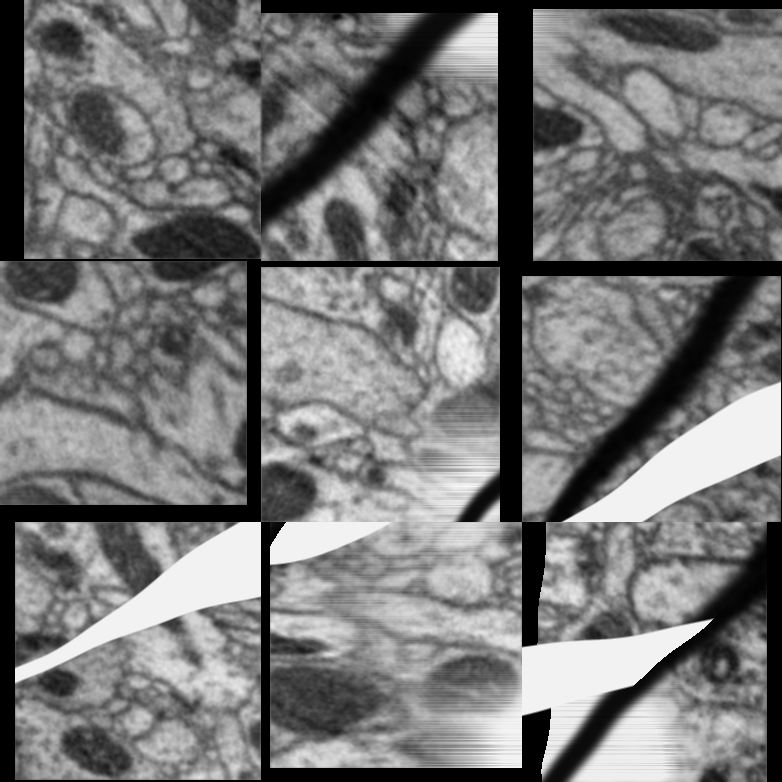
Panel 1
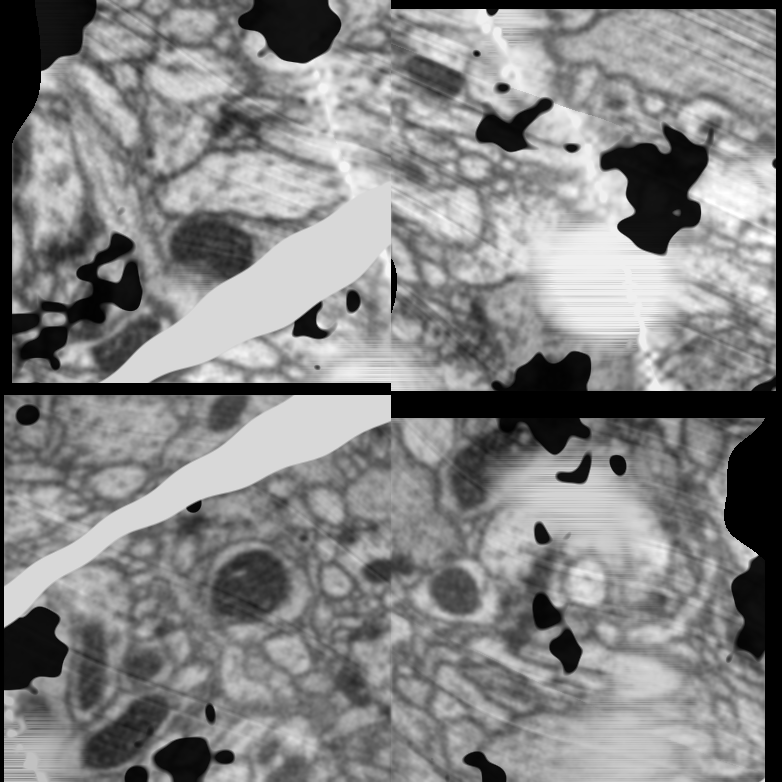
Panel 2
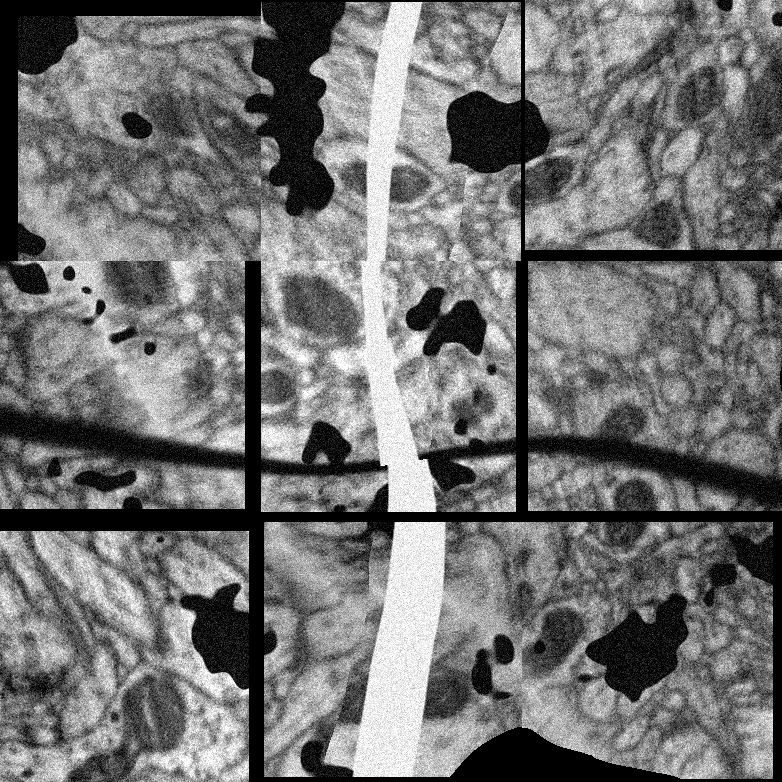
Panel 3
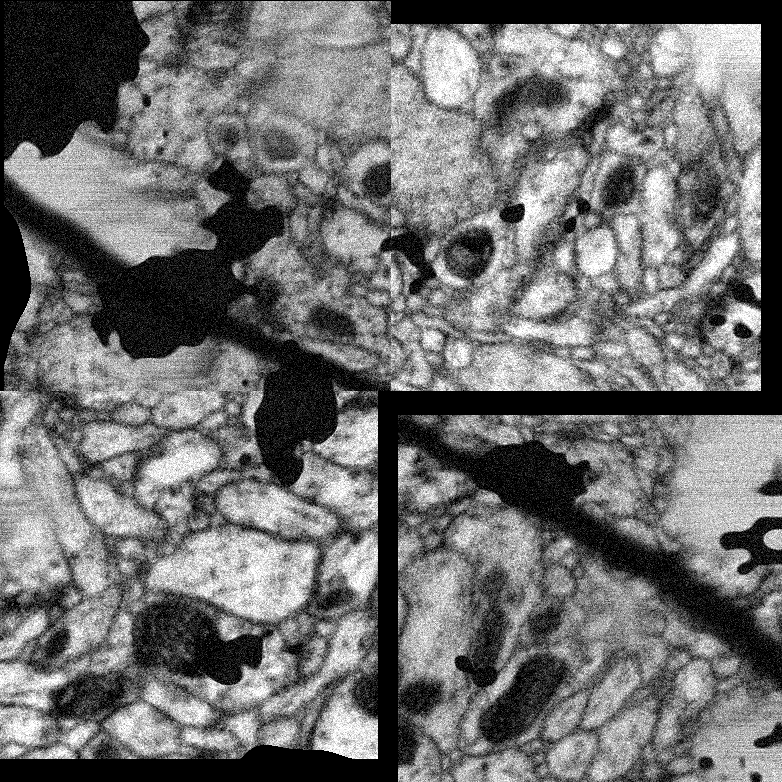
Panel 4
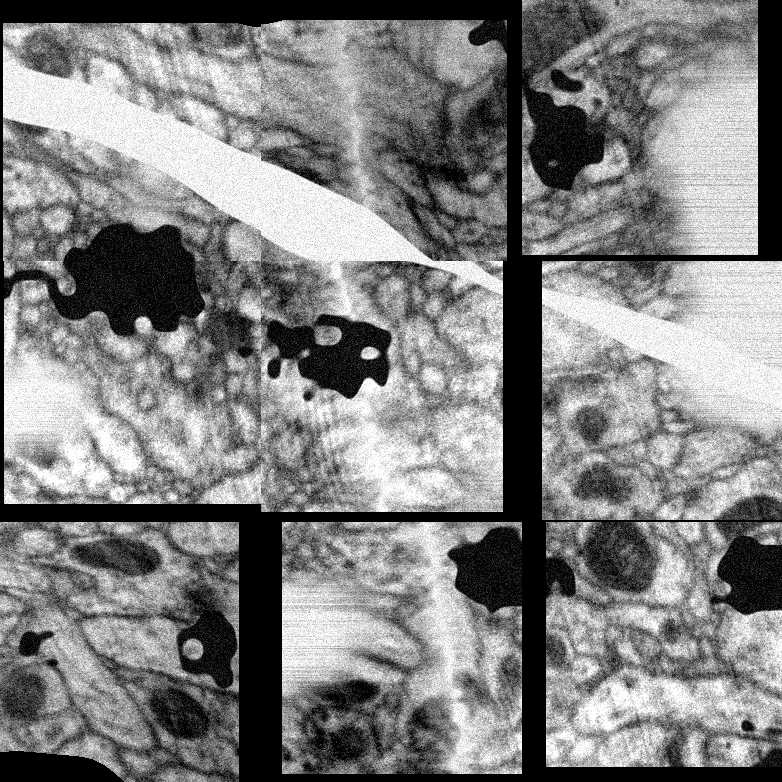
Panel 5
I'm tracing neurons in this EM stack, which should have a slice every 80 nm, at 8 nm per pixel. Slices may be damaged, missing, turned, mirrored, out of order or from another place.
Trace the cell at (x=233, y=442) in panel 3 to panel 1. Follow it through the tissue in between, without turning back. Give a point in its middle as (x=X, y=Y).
(x=530, y=480)

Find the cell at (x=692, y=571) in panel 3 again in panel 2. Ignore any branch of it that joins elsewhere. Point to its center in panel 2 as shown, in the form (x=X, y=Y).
(x=287, y=651)

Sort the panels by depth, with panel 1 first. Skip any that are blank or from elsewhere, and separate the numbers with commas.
1, 5, 2, 4, 3

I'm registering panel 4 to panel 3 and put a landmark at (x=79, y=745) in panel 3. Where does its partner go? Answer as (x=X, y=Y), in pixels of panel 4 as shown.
(x=74, y=659)

